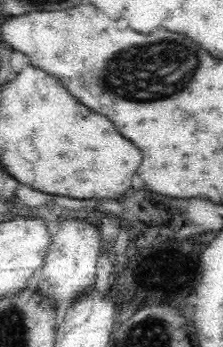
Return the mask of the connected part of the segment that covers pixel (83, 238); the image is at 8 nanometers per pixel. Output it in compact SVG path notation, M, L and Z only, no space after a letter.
M63 219L56 224L57 231L52 236L47 255L42 263L43 271L40 275L38 289L45 297L52 299L52 304L57 309L57 321L61 322L69 301L75 301L77 297L81 297L81 293L85 289L91 289L95 283L95 269L102 247L102 239L99 227L95 227L84 219Z

